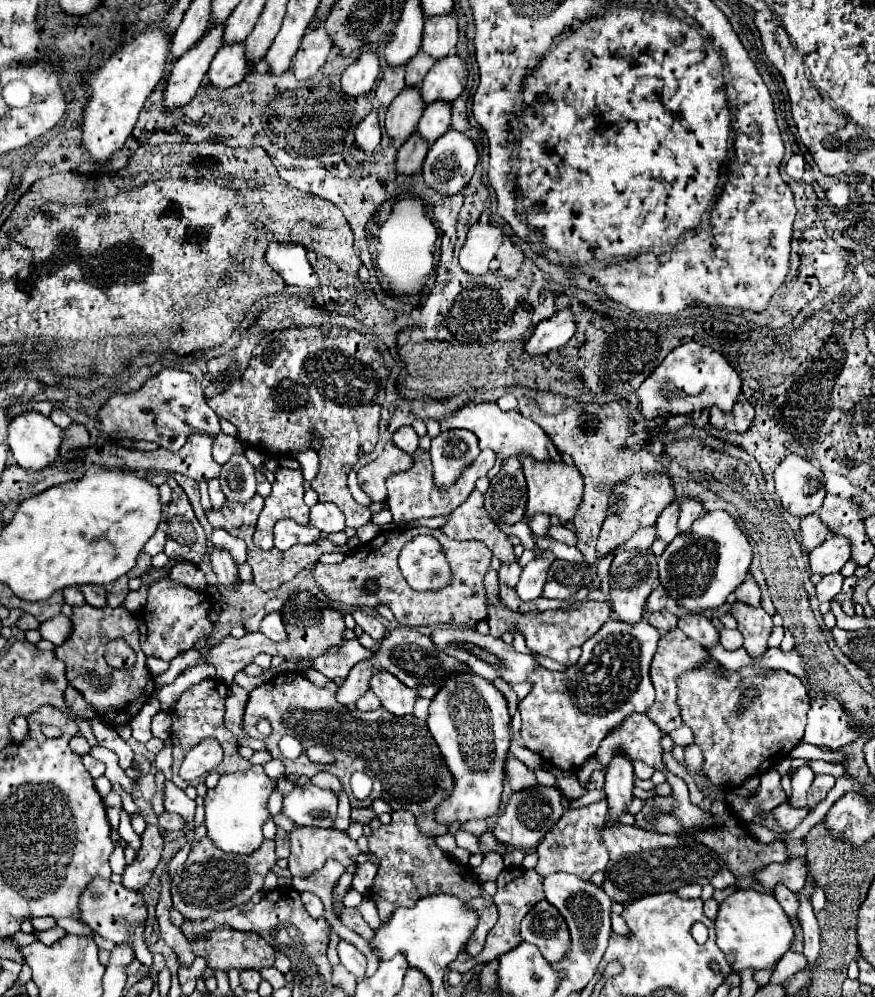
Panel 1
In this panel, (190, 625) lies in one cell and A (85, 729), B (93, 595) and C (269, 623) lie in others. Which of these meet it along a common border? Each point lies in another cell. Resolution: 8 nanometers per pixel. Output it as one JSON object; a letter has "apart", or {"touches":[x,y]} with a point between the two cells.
{"A":"apart","B":"apart","C":"apart"}

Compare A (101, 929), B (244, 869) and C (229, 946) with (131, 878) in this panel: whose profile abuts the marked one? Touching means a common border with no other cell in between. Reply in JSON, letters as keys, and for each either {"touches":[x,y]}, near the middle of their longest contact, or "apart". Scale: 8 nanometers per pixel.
{"A":{"touches":[130,889]},"B":"apart","C":"apart"}

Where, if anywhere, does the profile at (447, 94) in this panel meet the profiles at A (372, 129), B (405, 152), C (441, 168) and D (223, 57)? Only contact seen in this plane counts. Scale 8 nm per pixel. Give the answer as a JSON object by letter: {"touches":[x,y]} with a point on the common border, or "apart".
{"A":"apart","B":"apart","C":"apart","D":"apart"}

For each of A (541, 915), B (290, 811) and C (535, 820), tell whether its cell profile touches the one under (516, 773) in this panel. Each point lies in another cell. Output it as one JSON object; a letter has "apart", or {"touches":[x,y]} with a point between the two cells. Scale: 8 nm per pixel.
{"A":"apart","B":"apart","C":{"touches":[525,788]}}

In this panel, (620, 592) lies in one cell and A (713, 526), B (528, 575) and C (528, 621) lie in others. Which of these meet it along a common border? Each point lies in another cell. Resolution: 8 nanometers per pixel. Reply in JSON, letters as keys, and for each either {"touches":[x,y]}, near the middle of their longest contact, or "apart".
{"A":{"touches":[657,571]},"B":"apart","C":{"touches":[611,608]}}

